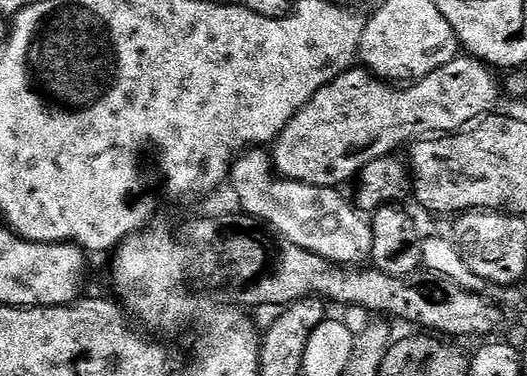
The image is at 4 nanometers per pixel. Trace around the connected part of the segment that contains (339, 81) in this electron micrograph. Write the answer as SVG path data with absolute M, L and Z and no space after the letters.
M457 56L451 62L442 64L425 78L417 78L407 84L389 84L367 69L349 68L330 84L326 84L312 99L302 107L286 124L270 150L270 162L275 173L281 179L290 182L301 182L307 186L333 188L343 182L351 183L366 164L379 158L395 155L396 149L405 142L423 140L429 136L454 134L464 129L476 118L493 113L498 94L498 78L479 58Z

